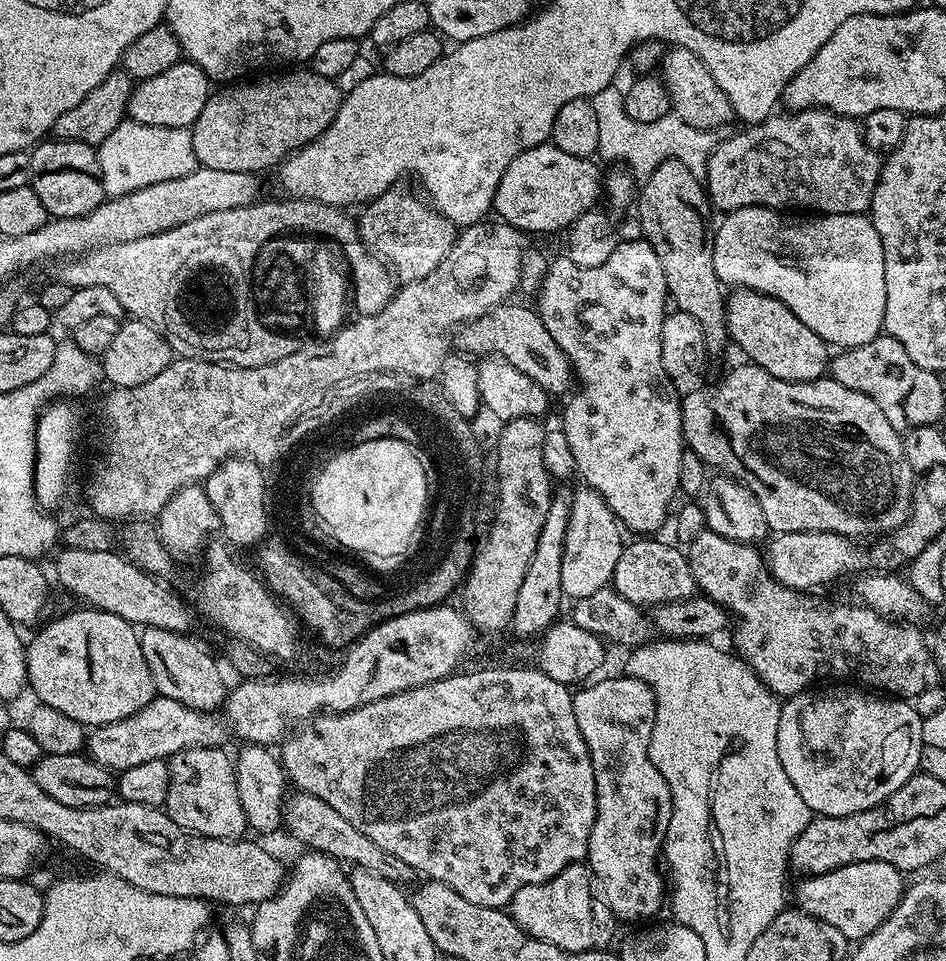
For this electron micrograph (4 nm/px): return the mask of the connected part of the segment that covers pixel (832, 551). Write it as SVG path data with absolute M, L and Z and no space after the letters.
M781 532L771 537L772 545L766 548L766 563L772 577L788 588L811 593L823 584L832 584L847 572L865 571L864 556L856 552L857 541L833 532Z

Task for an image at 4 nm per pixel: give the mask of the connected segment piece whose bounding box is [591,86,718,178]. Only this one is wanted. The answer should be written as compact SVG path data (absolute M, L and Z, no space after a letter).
M619 87L603 88L597 96L591 97L594 110L598 114L599 155L608 160L624 160L623 167L629 173L643 178L659 164L667 160L680 160L682 166L690 169L695 176L705 175L712 150L718 143L715 131L703 132L694 126L686 126L674 114L658 118L658 122L634 122L624 109L624 92Z

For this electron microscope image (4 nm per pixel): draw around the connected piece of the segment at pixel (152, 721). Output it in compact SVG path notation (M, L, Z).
M157 695L142 710L130 714L130 718L122 718L118 722L101 724L93 727L86 736L86 752L93 760L97 760L104 768L111 768L113 773L125 772L130 766L142 766L142 762L154 762L155 760L168 760L174 754L178 754L187 748L215 748L223 745L224 724L219 720L219 715L199 712L193 708L187 708L182 702L178 702L169 696Z

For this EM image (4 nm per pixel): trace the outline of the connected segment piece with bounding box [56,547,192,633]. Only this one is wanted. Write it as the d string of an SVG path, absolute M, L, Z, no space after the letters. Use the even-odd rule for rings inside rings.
M65 547L62 551L60 557L56 560L56 576L60 579L60 584L65 588L66 591L69 592L72 596L77 596L78 599L84 600L83 602L89 608L99 608L101 612L109 612L110 614L114 614L118 618L122 618L123 620L127 620L129 624L133 626L147 626L150 628L161 628L162 630L170 630L171 632L182 632L187 633L189 631L188 627L192 624L192 612L190 609L184 605L184 600L179 596L176 592L171 592L170 589L167 588L166 585L163 584L163 579L157 578L153 573L145 572L144 569L139 568L137 564L133 564L131 560L128 559L127 556L121 554L116 550L78 550L78 549L70 549Z

